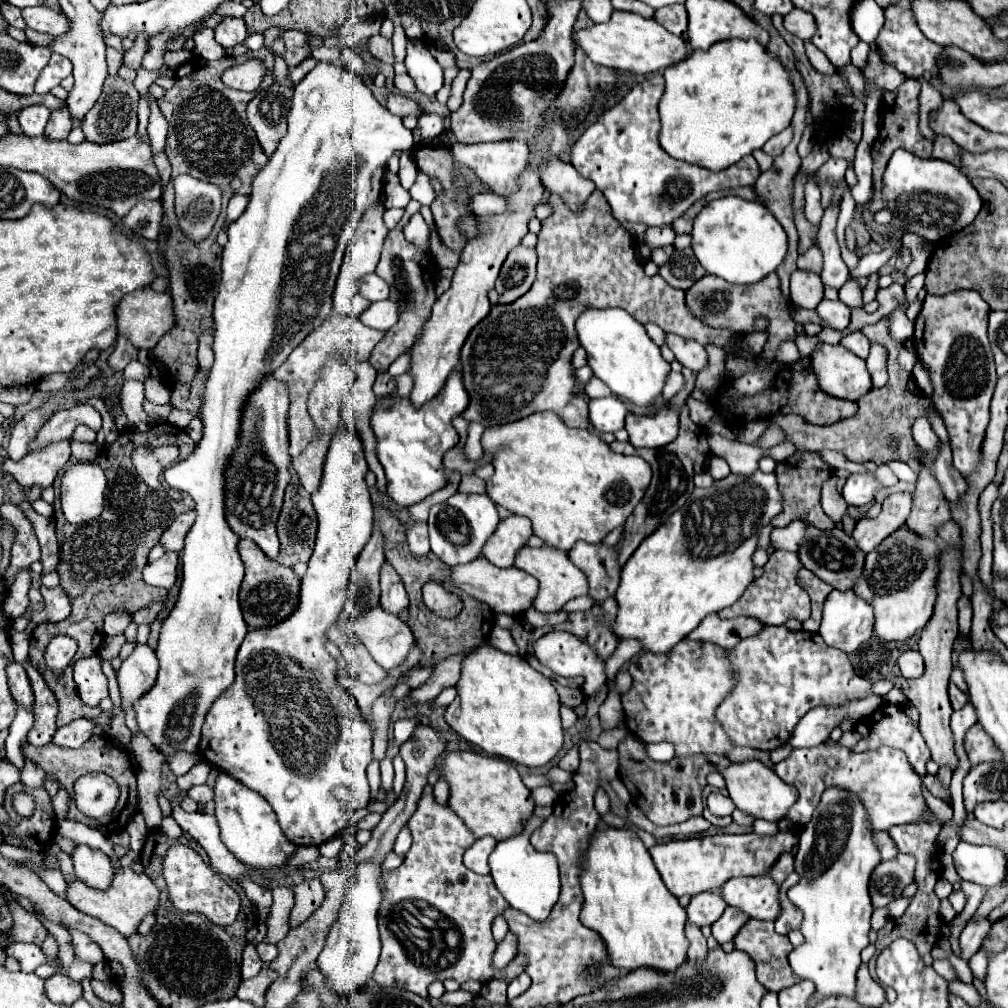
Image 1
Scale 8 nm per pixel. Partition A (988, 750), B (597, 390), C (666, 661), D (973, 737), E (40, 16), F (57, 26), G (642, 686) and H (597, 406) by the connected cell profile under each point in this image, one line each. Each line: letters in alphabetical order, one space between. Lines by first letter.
A D
B
C G
E F
H

